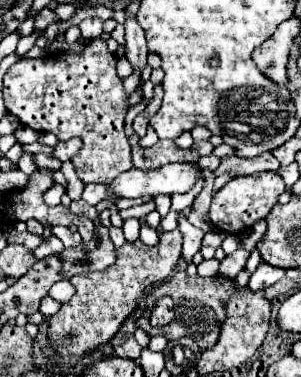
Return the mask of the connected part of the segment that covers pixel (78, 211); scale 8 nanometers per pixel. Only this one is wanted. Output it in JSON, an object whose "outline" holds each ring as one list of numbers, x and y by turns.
{"outline":[[73,200,71,206,69,206,69,210,71,210,71,214,75,214,75,216,87,216,87,218,91,218,91,220,95,220,95,218,99,216,99,212,95,210,95,206,89,206,89,204,83,202,83,200]]}

